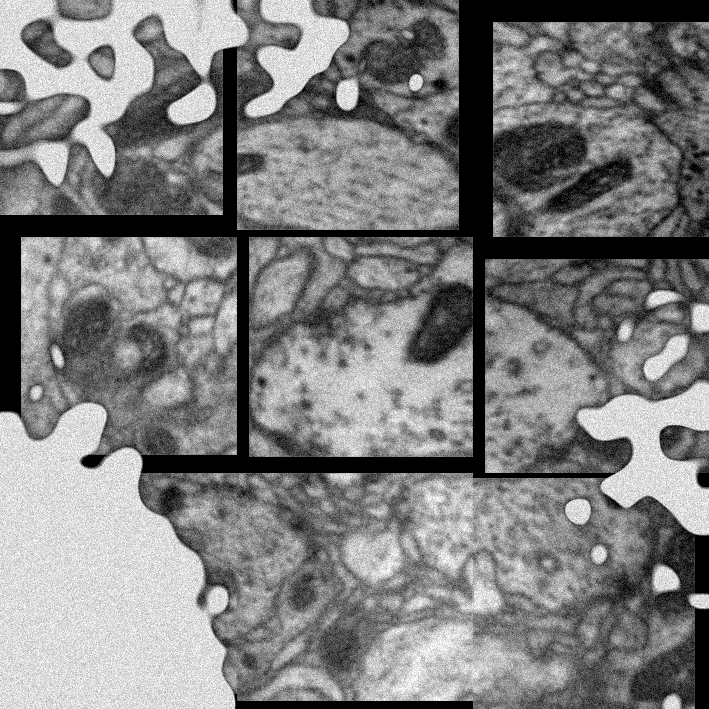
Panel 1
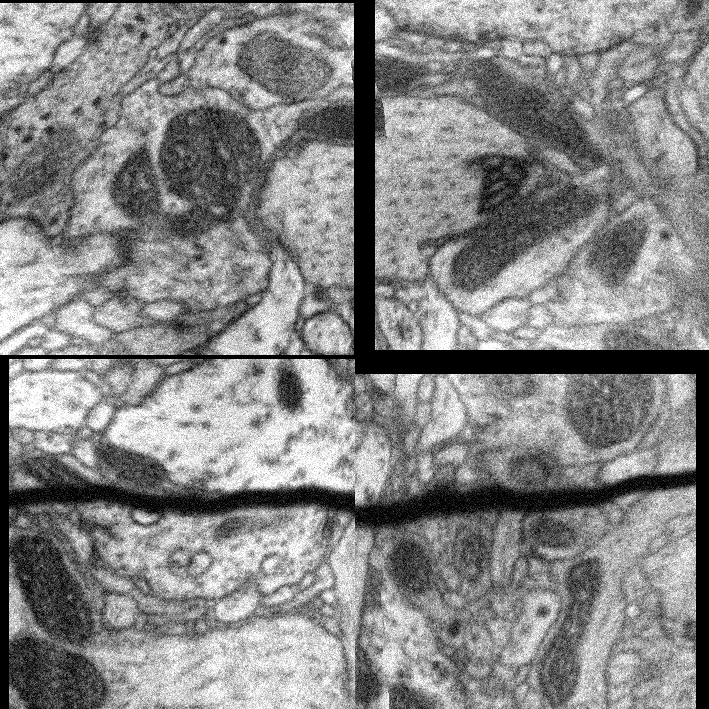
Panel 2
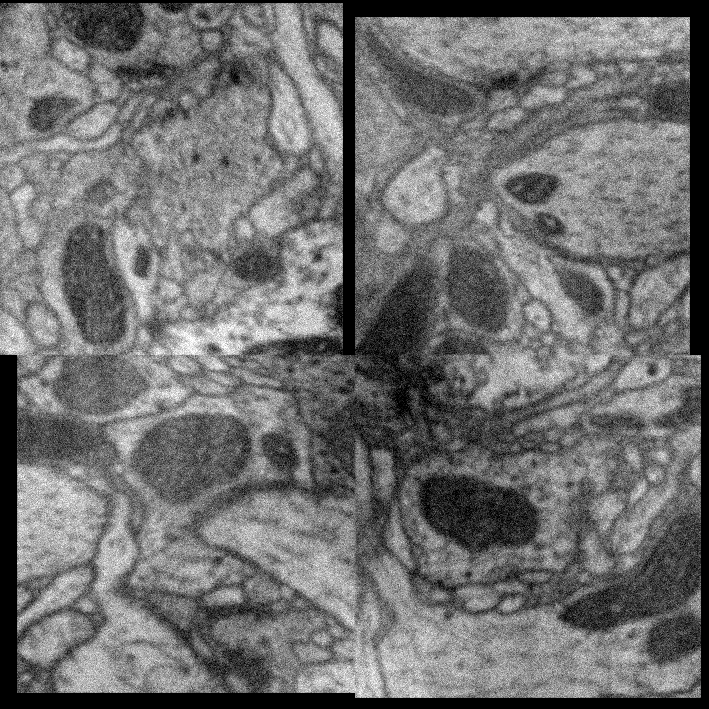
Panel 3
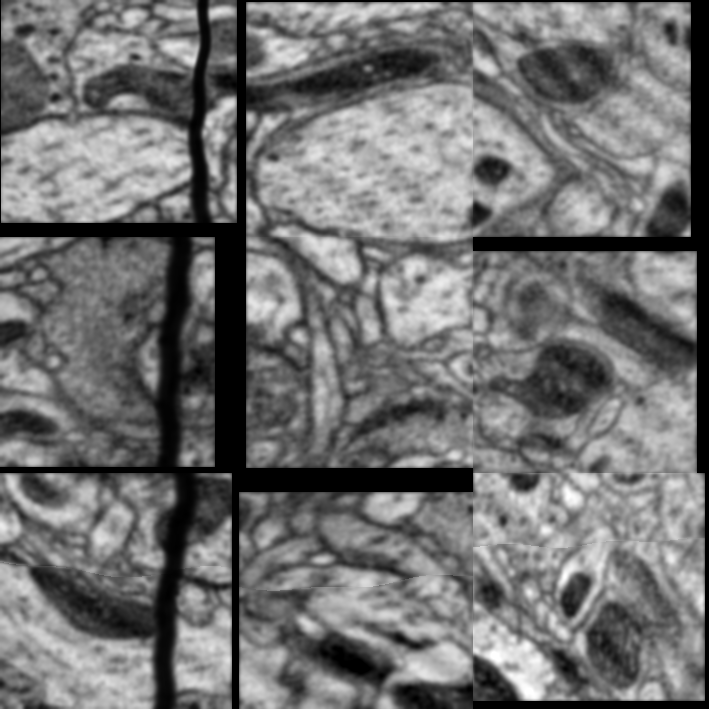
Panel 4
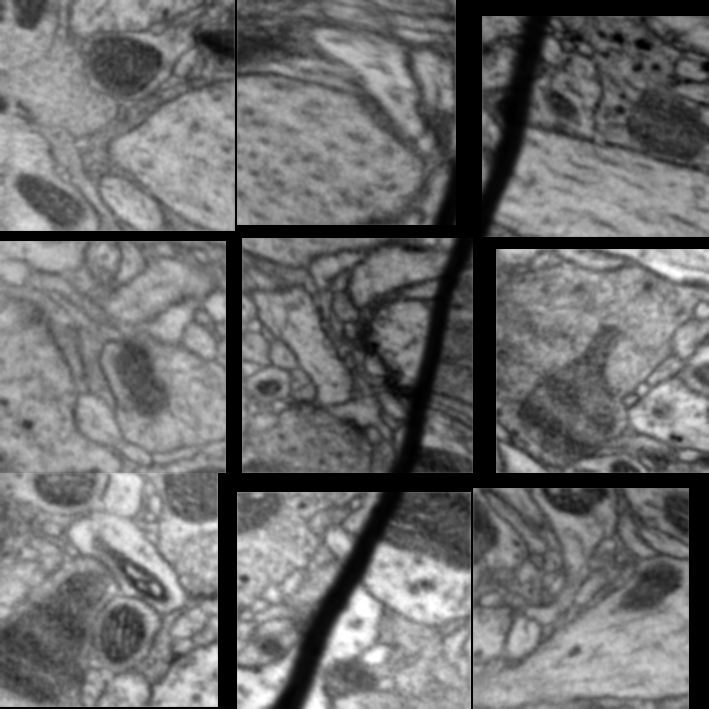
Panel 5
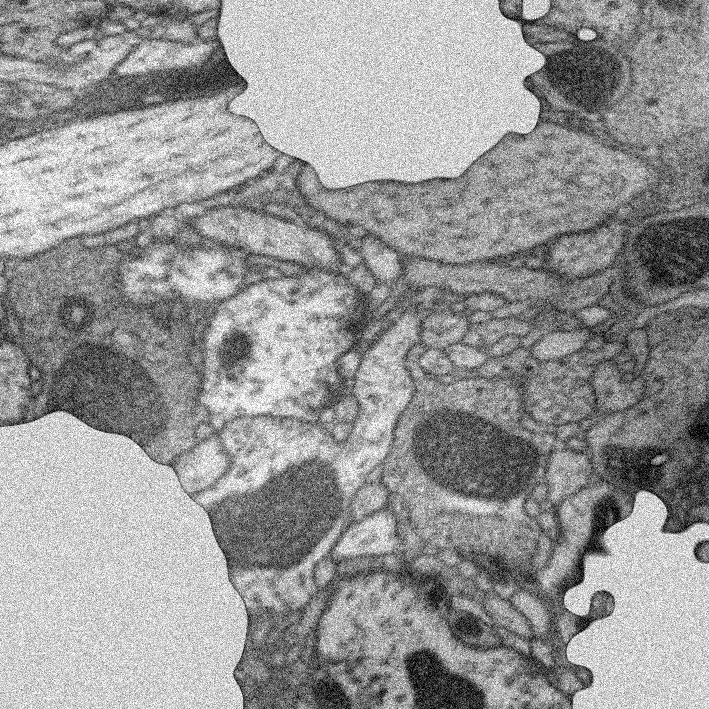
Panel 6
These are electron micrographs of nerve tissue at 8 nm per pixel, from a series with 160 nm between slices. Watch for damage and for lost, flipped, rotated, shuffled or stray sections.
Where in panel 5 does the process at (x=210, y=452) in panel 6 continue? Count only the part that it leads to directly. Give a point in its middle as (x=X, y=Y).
(x=519, y=468)

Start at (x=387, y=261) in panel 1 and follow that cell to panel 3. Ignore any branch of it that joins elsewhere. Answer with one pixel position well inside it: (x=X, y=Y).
(x=45, y=641)

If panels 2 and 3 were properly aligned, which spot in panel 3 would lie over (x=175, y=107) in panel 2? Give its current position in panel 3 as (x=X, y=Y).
(x=230, y=412)

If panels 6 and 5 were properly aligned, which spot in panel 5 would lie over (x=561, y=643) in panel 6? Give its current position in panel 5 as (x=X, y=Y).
(x=156, y=631)

